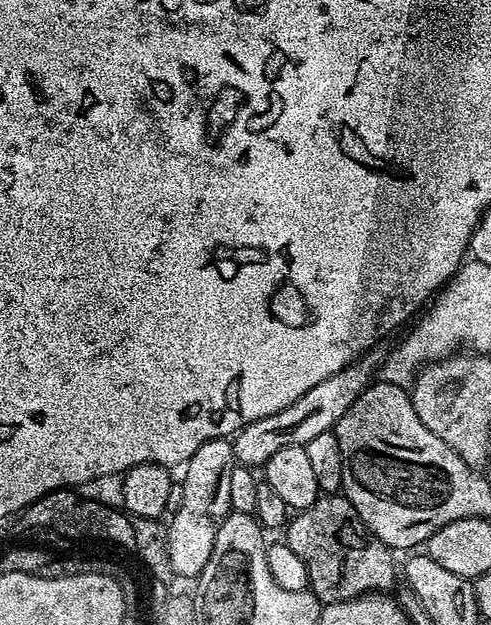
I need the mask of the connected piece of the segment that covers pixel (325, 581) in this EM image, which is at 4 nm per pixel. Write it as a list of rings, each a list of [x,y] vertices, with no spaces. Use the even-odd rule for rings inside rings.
[[[322,494],[312,506],[301,509],[298,516],[289,521],[284,529],[284,542],[296,554],[300,554],[300,562],[308,568],[310,579],[309,591],[313,592],[323,605],[355,600],[358,596],[367,594],[382,594],[393,589],[394,584],[394,556],[375,532],[371,532],[368,525],[360,518],[360,514],[352,506],[352,502],[342,494]]]

